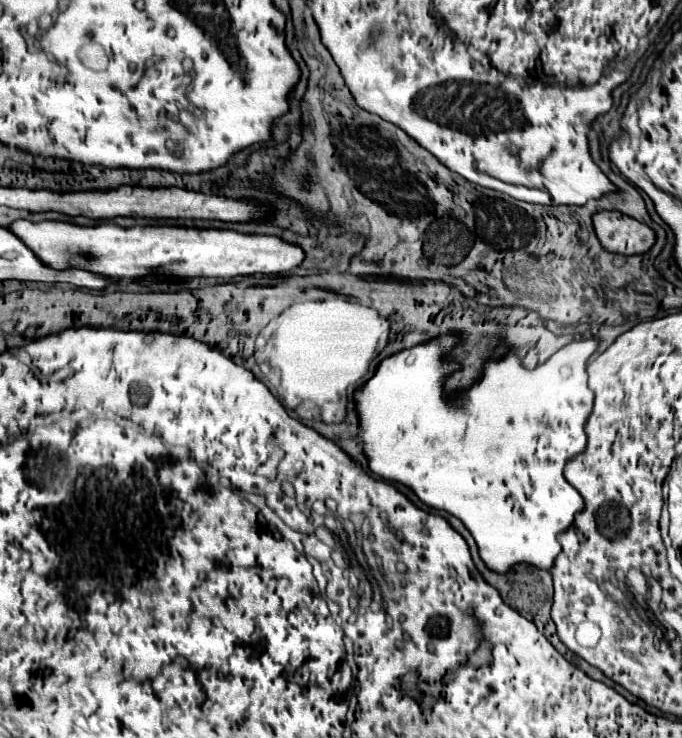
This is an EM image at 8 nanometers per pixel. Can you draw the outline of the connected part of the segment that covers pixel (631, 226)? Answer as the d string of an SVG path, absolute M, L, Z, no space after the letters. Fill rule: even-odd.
M600 211L594 215L596 235L610 253L620 255L644 255L652 249L656 241L656 233L620 211Z

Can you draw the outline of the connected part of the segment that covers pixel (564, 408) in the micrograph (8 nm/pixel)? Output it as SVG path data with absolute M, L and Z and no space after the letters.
M450 331L446 335L440 335L440 337L434 337L434 339L426 341L422 345L410 347L410 349L402 349L402 351L398 351L398 353L382 359L378 363L378 367L376 367L374 377L368 383L364 383L360 389L356 389L354 403L356 403L358 427L360 427L360 445L362 445L362 451L366 455L366 459L368 459L368 467L370 467L372 473L376 473L378 477L382 477L386 481L404 483L428 507L442 509L442 511L458 517L466 525L466 529L472 533L472 537L474 537L474 541L478 545L478 551L480 551L482 561L492 571L504 575L514 565L520 565L520 563L534 565L538 569L550 571L552 565L554 565L556 555L562 551L562 547L558 543L558 535L564 533L574 523L574 515L584 509L582 495L564 479L564 465L566 465L566 461L562 461L562 459L572 459L572 457L580 455L580 451L584 451L584 447L588 443L588 437L586 437L586 431L584 431L584 423L588 421L588 415L592 413L592 399L594 399L594 395L592 395L592 389L588 387L586 363L596 353L596 349L600 345L600 339L598 337L590 337L590 339L582 339L582 341L576 341L576 343L568 343L566 347L562 347L560 351L556 351L548 361L544 361L536 369L526 369L520 363L520 357L518 357L516 351L508 351L504 357L494 357L492 355L492 357L488 357L482 363L482 375L480 375L480 379L476 383L472 383L464 391L454 391L452 395L446 395L446 391L444 391L446 389L446 379L450 375L462 371L460 363L454 357L454 349L460 343L462 343L462 333Z

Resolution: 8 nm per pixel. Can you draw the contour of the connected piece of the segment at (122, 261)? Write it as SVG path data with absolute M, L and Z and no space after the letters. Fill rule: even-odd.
M16 221L10 225L44 263L54 269L80 267L94 273L110 275L114 279L136 279L148 273L176 275L176 277L244 277L256 273L284 273L300 267L306 253L296 243L288 243L272 235L244 235L238 231L198 229L198 227L118 227L96 225L80 227L64 221Z

